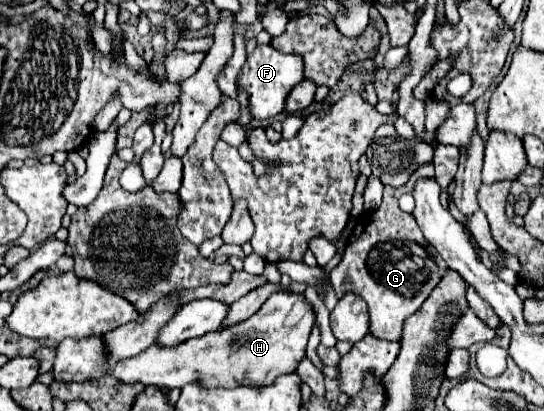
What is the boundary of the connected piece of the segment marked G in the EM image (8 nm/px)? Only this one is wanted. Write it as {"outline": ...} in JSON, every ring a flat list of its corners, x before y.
{"outline":[[430,162,418,167,402,187,384,187,382,205,376,211,366,211,358,217,356,227,348,237,342,261,330,271,330,281,338,299,346,293,356,293,366,301,370,313,370,333,378,339,400,341,404,319,420,309,428,293,448,271,444,259,436,253,436,249,432,249,432,245,428,245,428,241,424,241,414,217,398,209,398,197,402,193,412,191,420,178,434,175,434,164]]}

